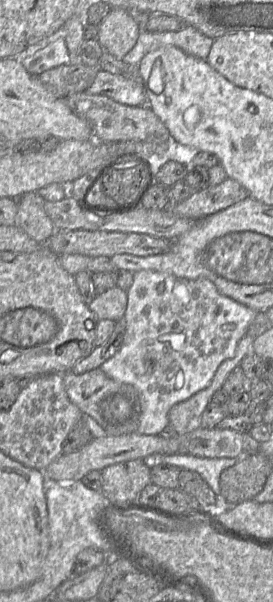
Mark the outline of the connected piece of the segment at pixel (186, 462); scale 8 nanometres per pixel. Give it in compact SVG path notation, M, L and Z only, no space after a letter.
M189 454L162 455L150 459L150 463L165 463L178 466L181 469L199 473L216 495L222 494L220 488L221 473L235 465L239 458L206 458Z

